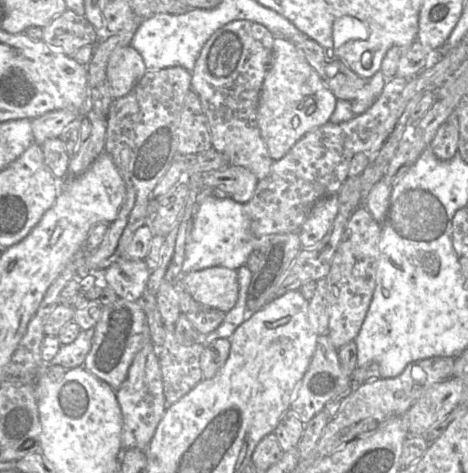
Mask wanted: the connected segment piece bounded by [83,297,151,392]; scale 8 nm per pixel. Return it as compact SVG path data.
M118 297L113 303L102 307L101 316L94 331L92 347L83 366L117 392L127 377L134 357L146 343L151 341L146 314L138 301Z

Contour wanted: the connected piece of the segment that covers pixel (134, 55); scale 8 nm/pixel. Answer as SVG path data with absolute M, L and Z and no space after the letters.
M132 46L116 49L111 54L106 69L112 98L127 95L146 71L141 55Z

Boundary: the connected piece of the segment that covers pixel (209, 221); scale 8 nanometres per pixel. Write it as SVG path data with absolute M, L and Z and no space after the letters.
M206 188L206 195L202 198L194 220L187 223L185 257L181 272L186 274L214 266L223 266L237 270L245 265L252 251L257 250L262 245L259 237L254 236L249 229L249 219L244 212L244 204L236 202L231 197L224 199L216 198L212 195L212 188Z

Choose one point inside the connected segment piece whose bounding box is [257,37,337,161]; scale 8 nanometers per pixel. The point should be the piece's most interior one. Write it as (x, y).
(293, 101)

